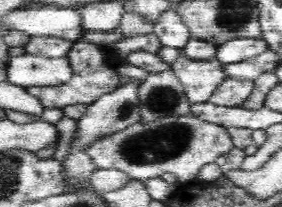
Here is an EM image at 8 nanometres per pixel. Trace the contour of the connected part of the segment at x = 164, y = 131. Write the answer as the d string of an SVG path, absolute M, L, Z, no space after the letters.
M192 112L185 115L162 116L162 118L155 118L153 121L145 123L136 123L129 126L128 129L109 134L106 138L98 140L94 146L90 146L86 153L97 163L98 169L114 167L136 180L156 178L166 174L166 172L171 172L176 176L178 183L184 185L198 180L197 177L202 166L215 162L216 158L234 148L234 140L230 138L226 129L226 127L208 122Z

